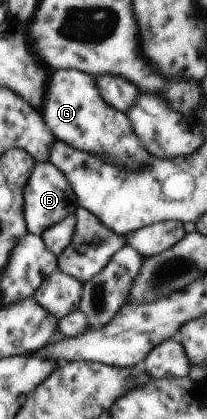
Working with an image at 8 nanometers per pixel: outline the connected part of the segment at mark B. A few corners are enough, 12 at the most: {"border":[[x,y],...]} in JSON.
{"border":[[35,164],[23,191],[27,230],[42,236],[79,207],[67,177]]}

